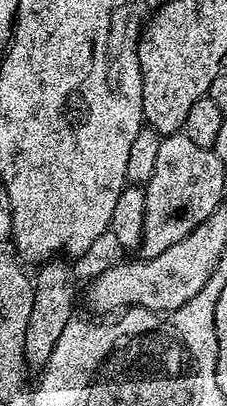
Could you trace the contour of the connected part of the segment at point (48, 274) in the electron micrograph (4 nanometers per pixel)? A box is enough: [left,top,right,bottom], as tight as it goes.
[24,258,80,369]

